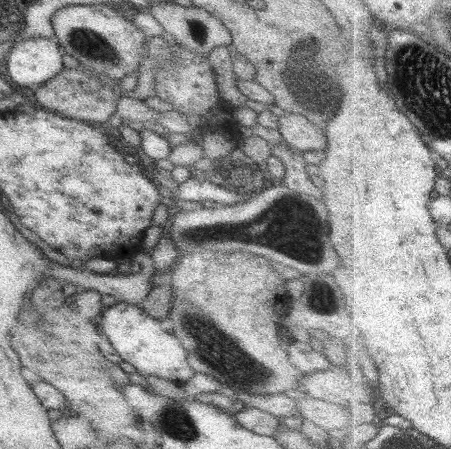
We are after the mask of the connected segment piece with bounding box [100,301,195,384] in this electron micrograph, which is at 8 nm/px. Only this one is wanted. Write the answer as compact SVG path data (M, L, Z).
M116 301L103 309L101 330L119 358L136 368L141 376L157 376L176 384L189 380L195 371L187 364L187 354L175 335L167 333L159 319L151 318L139 306Z

